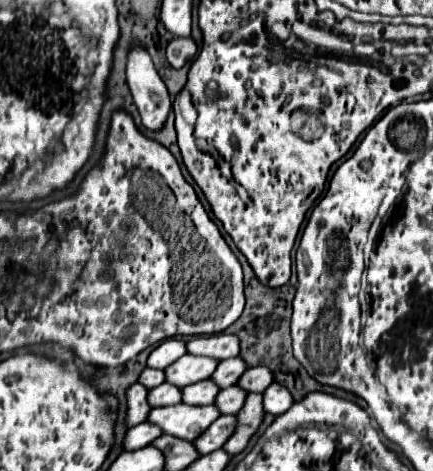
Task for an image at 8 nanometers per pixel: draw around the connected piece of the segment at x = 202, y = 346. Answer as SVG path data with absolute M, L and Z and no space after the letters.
M233 334L193 338L187 342L187 352L197 356L211 356L217 360L233 358L233 356L239 356L239 338Z

